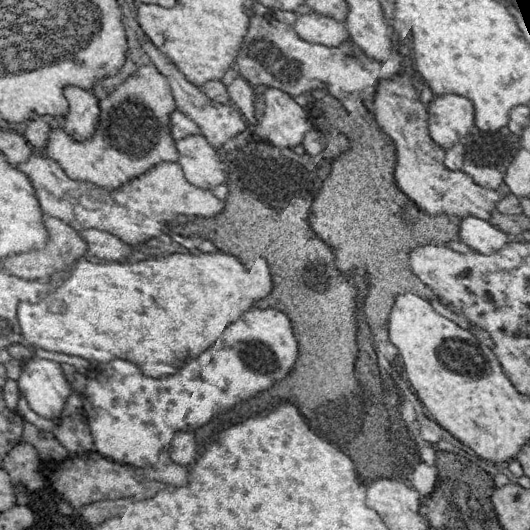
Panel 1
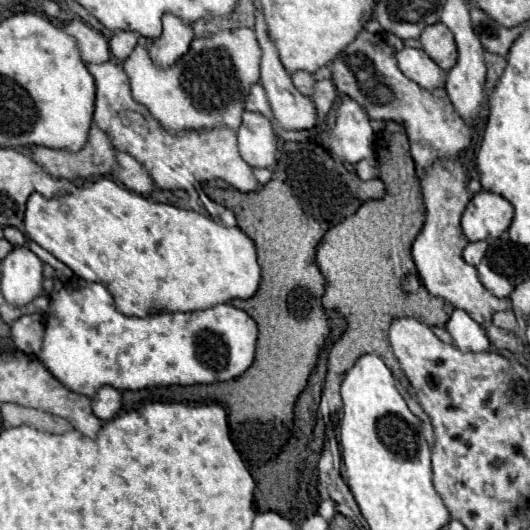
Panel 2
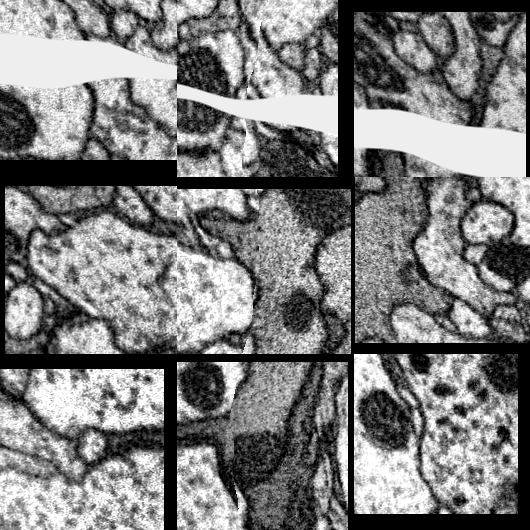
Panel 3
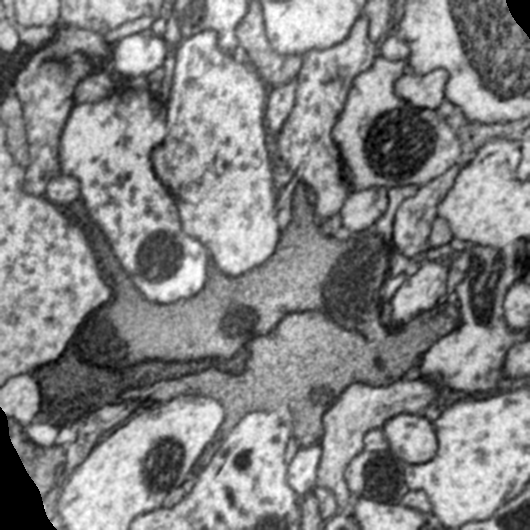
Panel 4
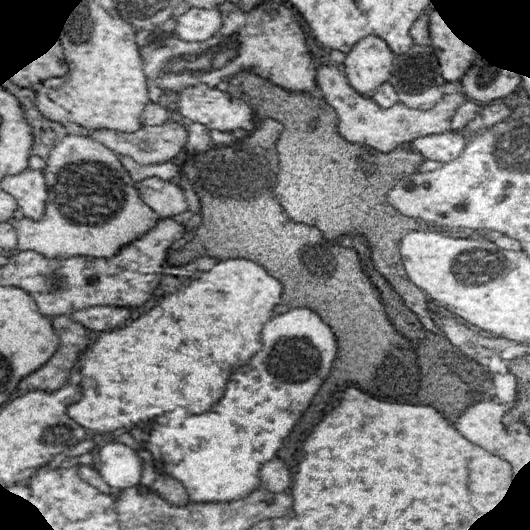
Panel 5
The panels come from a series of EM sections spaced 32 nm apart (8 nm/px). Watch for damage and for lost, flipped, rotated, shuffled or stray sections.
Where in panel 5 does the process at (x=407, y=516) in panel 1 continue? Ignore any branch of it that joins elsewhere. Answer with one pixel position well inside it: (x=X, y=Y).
(x=482, y=424)

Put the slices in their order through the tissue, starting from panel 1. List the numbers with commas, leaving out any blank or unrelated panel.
1, 2, 3, 4, 5

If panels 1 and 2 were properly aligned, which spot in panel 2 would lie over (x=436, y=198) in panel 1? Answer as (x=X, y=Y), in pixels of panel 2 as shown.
(x=440, y=281)

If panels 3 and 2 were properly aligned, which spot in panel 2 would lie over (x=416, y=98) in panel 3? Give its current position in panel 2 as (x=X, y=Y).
(x=419, y=114)

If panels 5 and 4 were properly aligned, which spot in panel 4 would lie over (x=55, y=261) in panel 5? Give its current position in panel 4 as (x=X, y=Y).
(x=351, y=84)

